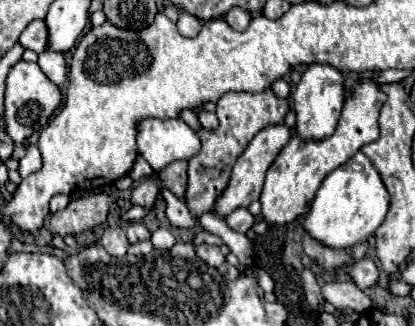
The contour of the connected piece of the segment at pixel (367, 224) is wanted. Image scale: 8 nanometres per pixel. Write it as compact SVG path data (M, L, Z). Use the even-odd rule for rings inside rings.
M357 152L349 162L325 176L303 226L315 240L331 248L349 248L367 240L381 226L389 210L389 200L391 196L379 172L363 152Z

